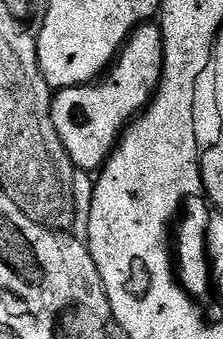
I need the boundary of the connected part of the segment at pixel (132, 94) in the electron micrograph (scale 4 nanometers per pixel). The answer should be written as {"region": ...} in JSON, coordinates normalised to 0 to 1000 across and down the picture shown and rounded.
{"region":[[[673,62],[578,106],[462,239],[372,257],[278,257],[242,277],[247,392],[265,392],[265,416],[283,416],[283,440],[300,440],[341,501],[435,510],[471,490],[561,378],[700,280],[735,189],[731,97],[700,65]]]}

